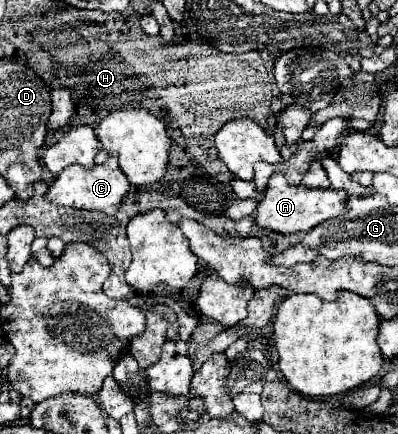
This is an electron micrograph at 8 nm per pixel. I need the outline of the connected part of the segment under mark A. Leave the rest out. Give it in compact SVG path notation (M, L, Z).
M274 172L268 180L268 186L258 202L258 208L254 212L256 226L272 232L298 232L298 230L312 230L324 220L336 218L338 214L344 214L346 210L346 198L348 194L344 190L322 190L322 188L306 188L306 186L290 186L280 172Z

